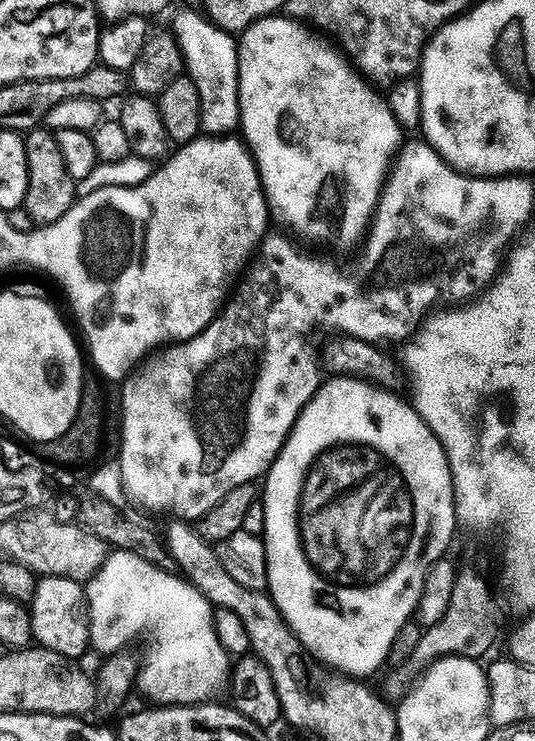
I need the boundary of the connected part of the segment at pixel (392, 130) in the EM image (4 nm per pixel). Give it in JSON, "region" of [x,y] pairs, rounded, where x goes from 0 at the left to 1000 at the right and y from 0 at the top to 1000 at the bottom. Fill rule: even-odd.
{"region":[[[523,19],[495,23],[467,34],[452,45],[445,54],[445,63],[449,66],[449,130],[456,135],[456,162],[464,162],[464,184],[471,184],[471,192],[479,194],[477,213],[486,229],[486,240],[493,244],[493,258],[507,278],[566,274],[572,267],[572,263],[568,265],[572,256],[593,259],[593,265],[598,267],[609,267],[617,263],[615,260],[639,262],[650,273],[647,278],[652,296],[649,312],[652,314],[677,312],[675,314],[679,314],[690,306],[703,285],[703,277],[708,274],[710,262],[721,247],[721,233],[727,231],[731,216],[742,209],[744,201],[750,198],[748,182],[751,182],[751,174],[736,159],[736,154],[725,146],[723,134],[712,126],[708,130],[703,126],[708,123],[690,109],[682,108],[679,101],[634,69],[628,69],[630,72],[621,70],[622,61],[611,53],[606,53],[606,55],[596,54],[596,51],[606,53],[593,47],[581,36],[551,27],[540,27]]]}

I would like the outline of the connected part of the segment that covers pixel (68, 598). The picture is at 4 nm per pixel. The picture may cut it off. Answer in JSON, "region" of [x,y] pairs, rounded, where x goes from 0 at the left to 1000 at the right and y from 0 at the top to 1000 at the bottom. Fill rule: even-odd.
{"region":[[[107,777],[80,779],[69,787],[67,802],[56,811],[60,842],[67,846],[65,868],[92,874],[129,891],[148,892],[172,866],[172,842],[164,838],[161,794],[148,783],[125,783]]]}

